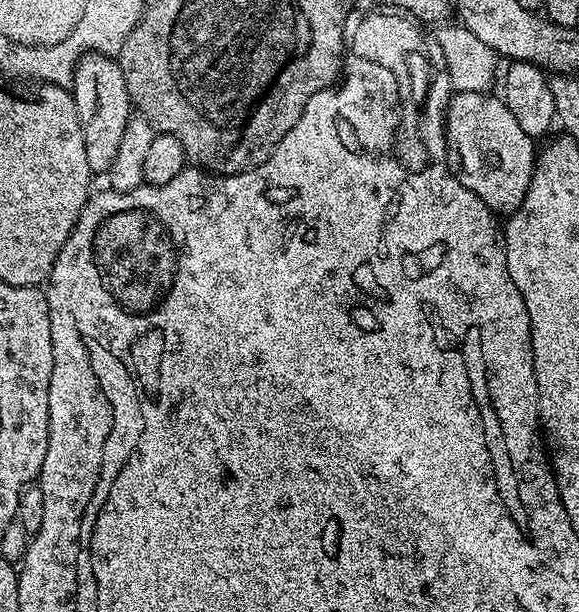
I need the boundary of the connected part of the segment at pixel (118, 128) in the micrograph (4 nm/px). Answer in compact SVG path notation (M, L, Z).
M82 55L73 71L71 90L75 109L79 109L79 125L83 125L87 165L95 173L108 173L111 161L115 161L115 153L123 138L123 129L127 129L127 121L131 114L127 81L123 81L120 62L112 55Z

